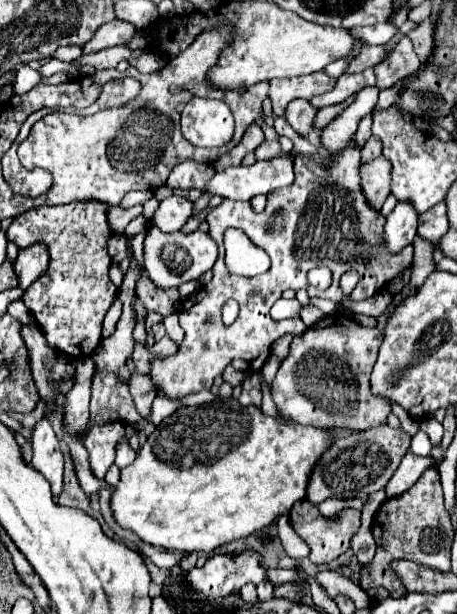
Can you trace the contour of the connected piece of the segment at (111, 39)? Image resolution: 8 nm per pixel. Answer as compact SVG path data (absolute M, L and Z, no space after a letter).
M114 19L112 23L100 27L100 31L96 31L96 35L82 49L84 49L84 53L96 53L96 51L102 51L112 45L124 45L134 37L134 33L136 33L134 25Z

